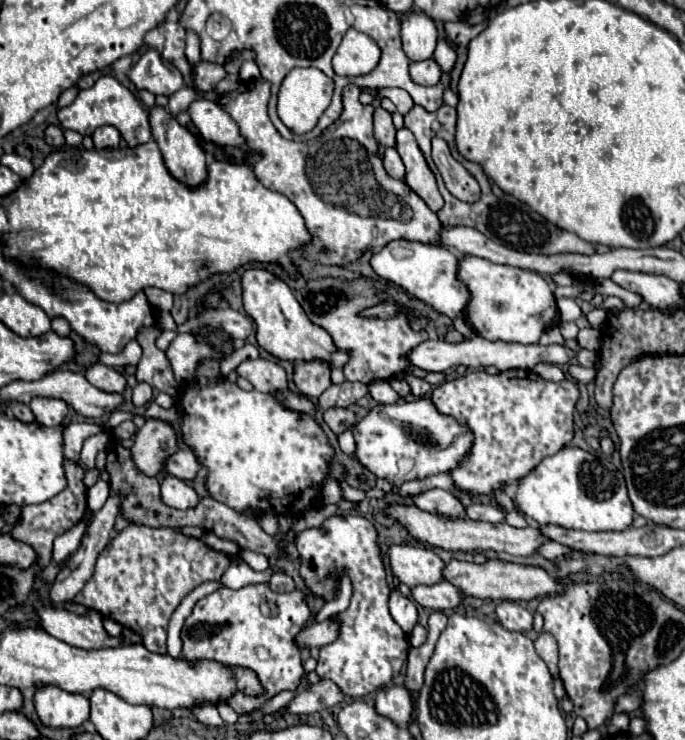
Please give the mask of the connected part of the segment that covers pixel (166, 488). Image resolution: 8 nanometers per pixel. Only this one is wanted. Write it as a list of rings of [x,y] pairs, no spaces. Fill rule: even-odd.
[[[165,476],[161,480],[161,500],[163,504],[177,508],[177,510],[187,510],[187,508],[195,508],[199,502],[197,492],[193,490],[193,486],[185,484],[179,478],[173,476]]]

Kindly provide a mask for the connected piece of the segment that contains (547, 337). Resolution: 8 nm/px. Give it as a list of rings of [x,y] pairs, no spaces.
[[[555,326],[555,328],[551,328],[551,330],[547,330],[543,336],[541,336],[541,344],[545,344],[545,346],[549,346],[549,344],[565,344],[565,338],[561,336],[561,332],[559,332],[559,328]]]

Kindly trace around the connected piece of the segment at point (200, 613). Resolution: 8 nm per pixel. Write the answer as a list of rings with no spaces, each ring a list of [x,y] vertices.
[[[251,584],[239,590],[219,588],[213,594],[201,598],[191,616],[185,618],[181,640],[185,660],[217,660],[219,664],[237,664],[237,668],[249,668],[257,672],[265,696],[253,700],[253,696],[233,696],[227,704],[237,714],[251,714],[261,710],[263,704],[283,690],[297,690],[305,668],[301,662],[301,648],[295,642],[297,632],[301,632],[309,618],[311,608],[307,596],[301,590],[293,592],[273,592],[271,586]]]

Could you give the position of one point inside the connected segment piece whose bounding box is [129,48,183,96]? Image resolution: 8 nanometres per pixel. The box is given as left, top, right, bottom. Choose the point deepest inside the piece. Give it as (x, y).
(150, 73)

